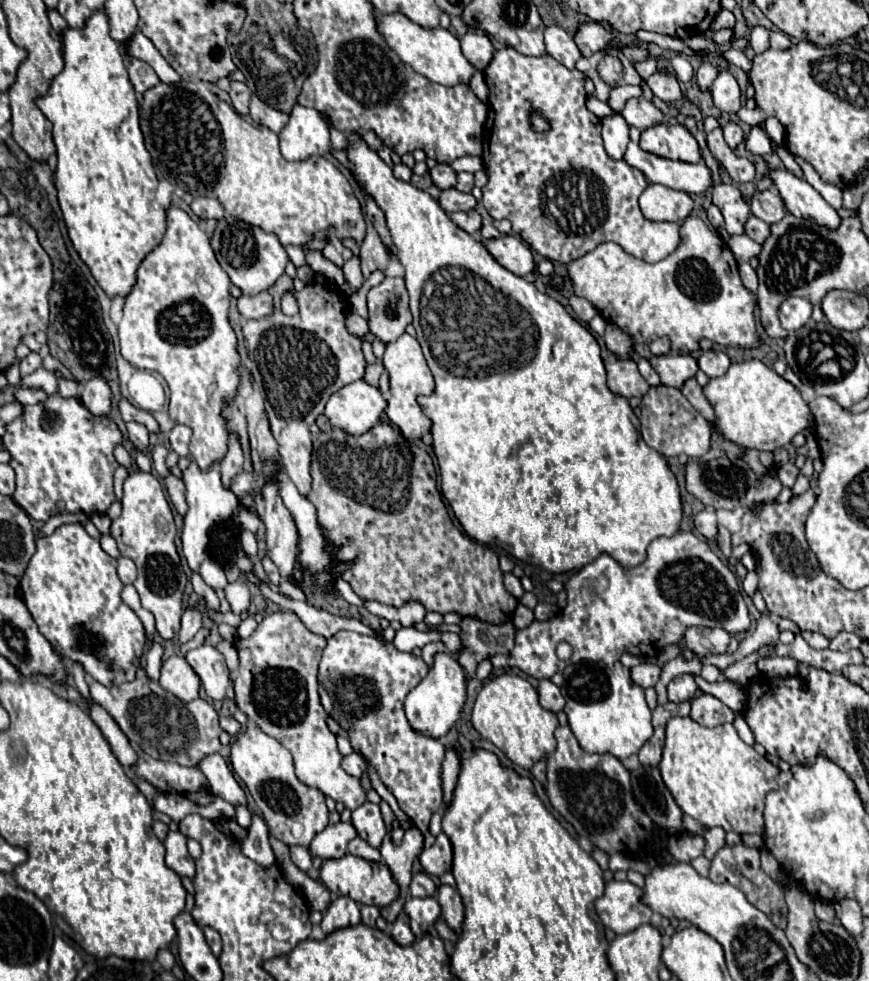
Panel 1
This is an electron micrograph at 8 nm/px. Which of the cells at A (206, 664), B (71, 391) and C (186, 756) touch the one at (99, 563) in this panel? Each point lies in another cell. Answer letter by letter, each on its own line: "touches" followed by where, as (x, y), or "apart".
A: apart
B: apart
C: touches (111, 685)

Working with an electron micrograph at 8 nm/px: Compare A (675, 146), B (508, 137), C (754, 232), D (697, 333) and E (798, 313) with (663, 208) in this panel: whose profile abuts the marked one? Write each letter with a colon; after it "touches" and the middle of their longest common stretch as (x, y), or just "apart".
A: apart
B: touches (650, 219)
C: apart
D: touches (686, 217)
E: apart

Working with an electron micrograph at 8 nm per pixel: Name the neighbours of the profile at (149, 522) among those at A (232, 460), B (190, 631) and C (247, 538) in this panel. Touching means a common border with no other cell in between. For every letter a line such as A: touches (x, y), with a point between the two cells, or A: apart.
A: apart
B: touches (180, 624)
C: apart

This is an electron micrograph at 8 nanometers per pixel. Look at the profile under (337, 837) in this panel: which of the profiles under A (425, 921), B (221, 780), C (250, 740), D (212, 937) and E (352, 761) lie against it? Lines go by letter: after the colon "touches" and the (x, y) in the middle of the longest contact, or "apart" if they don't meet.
A: apart
B: apart
C: touches (318, 833)
D: apart
E: apart

